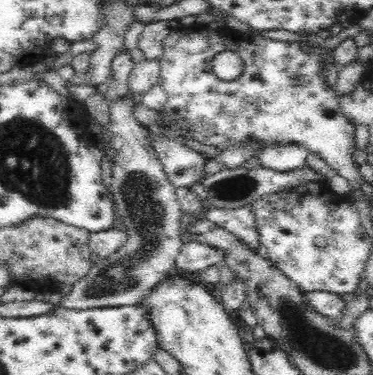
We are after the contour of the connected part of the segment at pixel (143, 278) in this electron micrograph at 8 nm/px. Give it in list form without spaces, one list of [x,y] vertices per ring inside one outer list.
[[[126,96],[116,97],[109,102],[110,114],[108,114],[108,135],[110,135],[110,149],[113,153],[112,164],[112,186],[110,194],[115,206],[119,226],[127,234],[126,245],[108,258],[95,259],[93,267],[86,278],[76,282],[72,286],[71,293],[63,298],[62,307],[86,310],[89,308],[114,308],[119,306],[132,306],[137,300],[151,288],[158,284],[175,263],[176,257],[184,244],[183,224],[185,217],[180,210],[180,205],[174,194],[174,187],[166,181],[166,175],[162,169],[160,159],[156,156],[154,149],[148,145],[144,127],[134,117],[133,106],[126,101]]]

